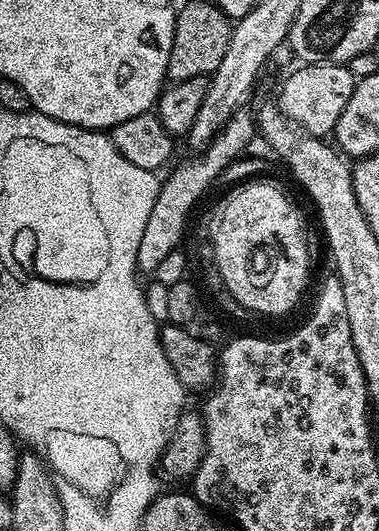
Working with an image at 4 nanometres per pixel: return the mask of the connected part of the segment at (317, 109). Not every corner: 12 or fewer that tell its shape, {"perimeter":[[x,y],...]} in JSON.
{"perimeter":[[308,63],[277,106],[309,135],[327,137],[353,97],[356,72]]}

